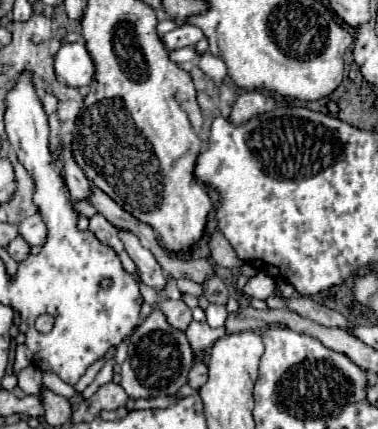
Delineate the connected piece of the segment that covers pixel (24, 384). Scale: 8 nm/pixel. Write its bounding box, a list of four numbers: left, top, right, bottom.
[16,365,43,395]

